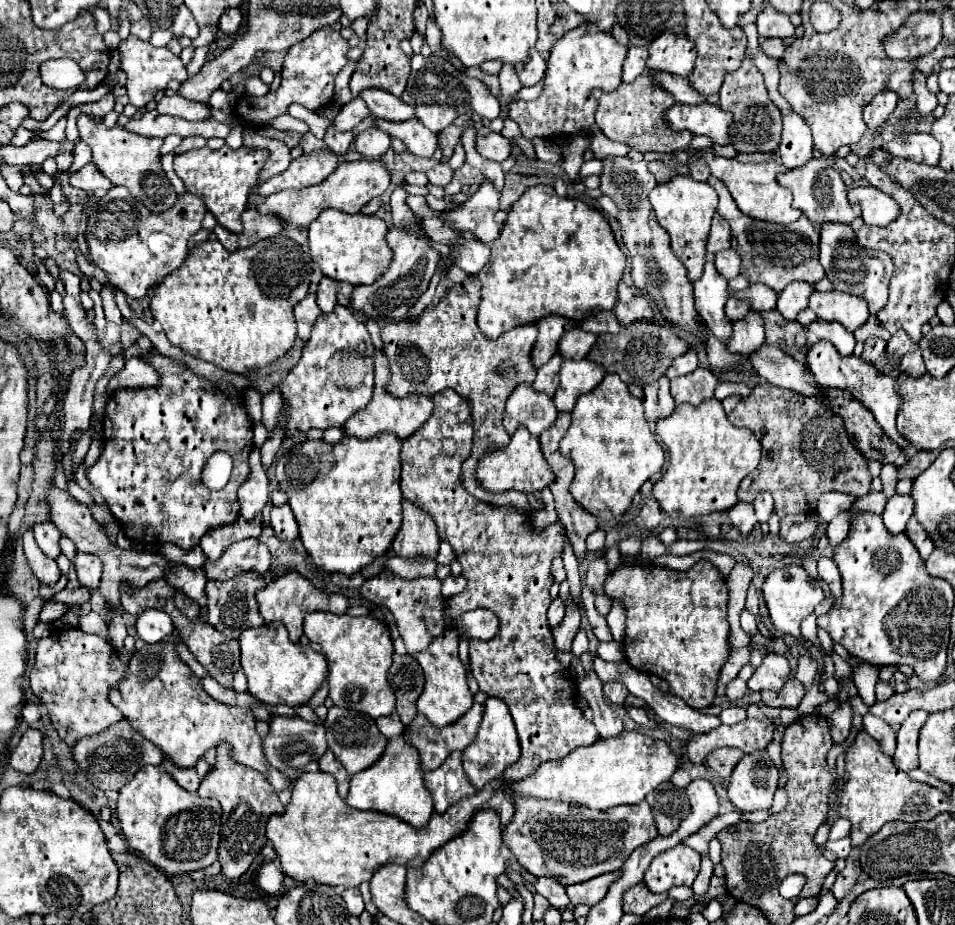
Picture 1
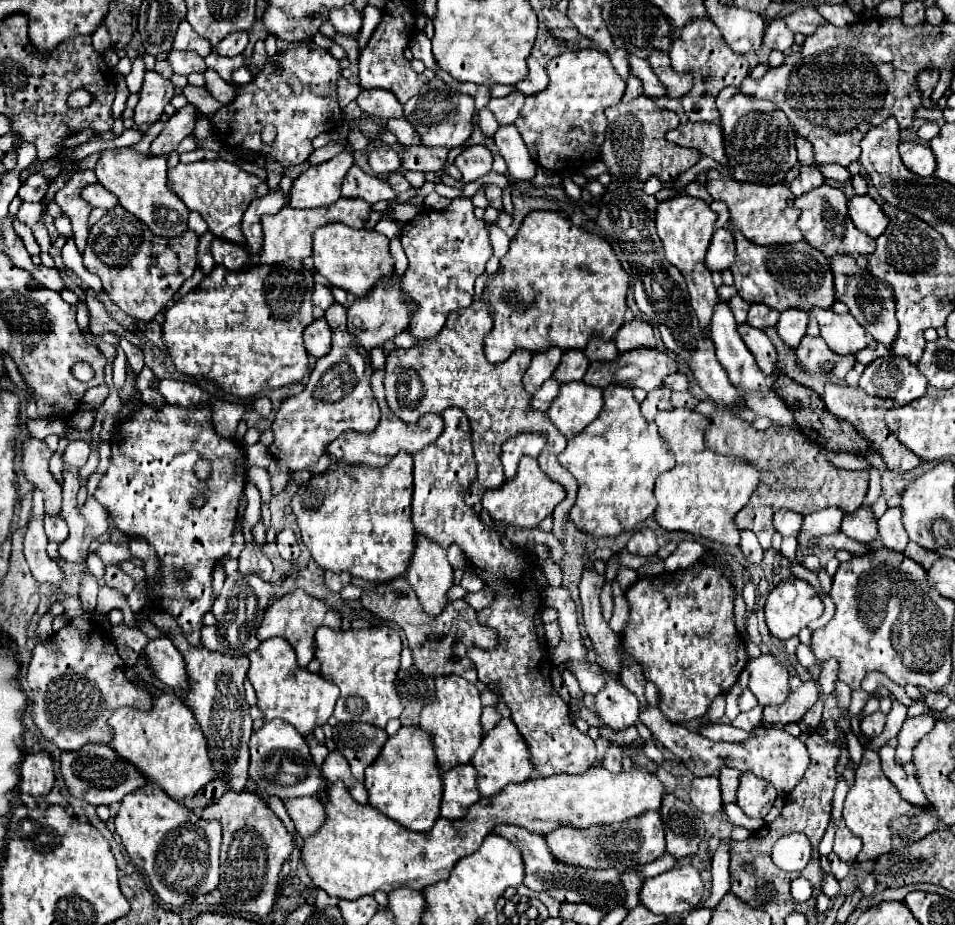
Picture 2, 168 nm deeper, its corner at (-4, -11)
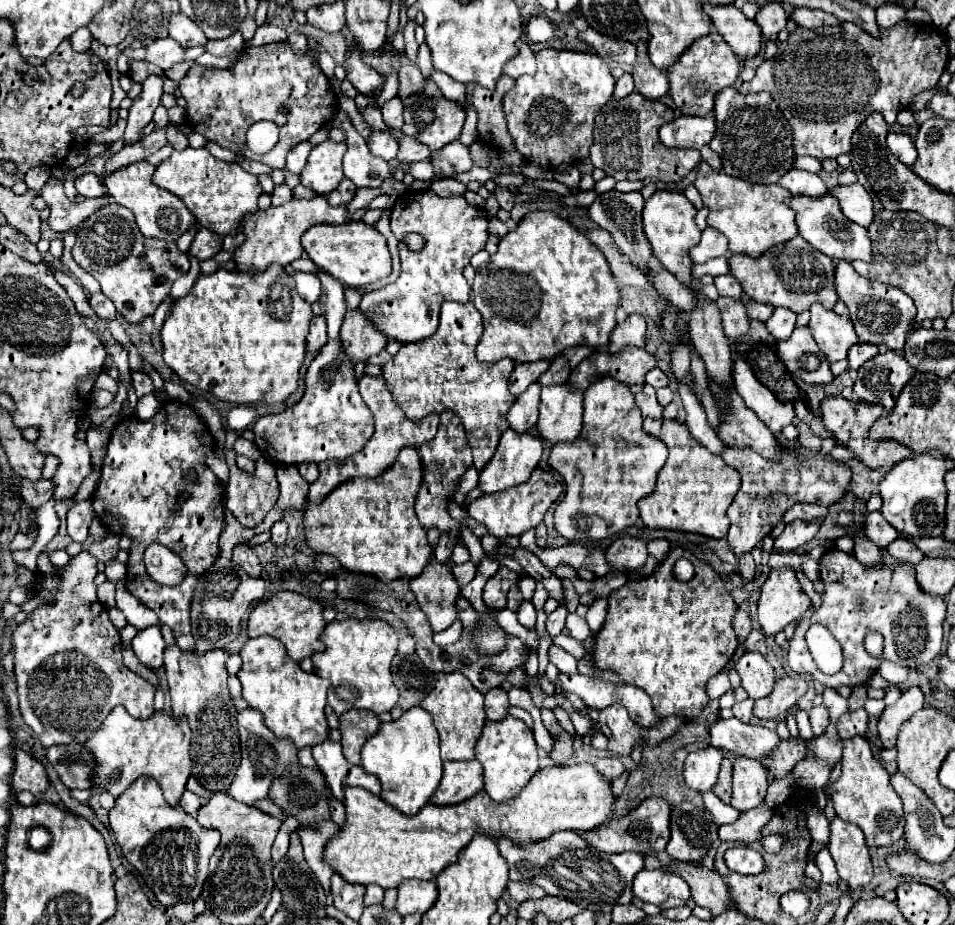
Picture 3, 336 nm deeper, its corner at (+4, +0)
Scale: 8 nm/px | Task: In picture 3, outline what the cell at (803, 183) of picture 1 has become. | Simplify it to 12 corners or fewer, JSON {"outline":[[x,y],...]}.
{"outline":[[830,194],[794,196],[798,234],[834,260],[872,262],[868,230]]}

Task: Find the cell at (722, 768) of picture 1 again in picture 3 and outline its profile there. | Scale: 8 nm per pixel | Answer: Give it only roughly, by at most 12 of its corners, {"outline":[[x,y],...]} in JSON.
{"outline":[[732,760],[722,762],[720,778],[712,788],[724,804],[730,804]]}

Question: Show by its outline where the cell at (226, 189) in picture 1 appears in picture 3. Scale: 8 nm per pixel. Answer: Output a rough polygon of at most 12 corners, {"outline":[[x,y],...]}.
{"outline":[[206,148],[174,150],[152,182],[198,224],[236,236],[258,176]]}

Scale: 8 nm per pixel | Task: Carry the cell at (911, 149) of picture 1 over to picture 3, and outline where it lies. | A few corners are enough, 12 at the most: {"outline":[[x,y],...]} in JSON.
{"outline":[[890,132],[888,150],[906,166],[918,158],[908,134]]}

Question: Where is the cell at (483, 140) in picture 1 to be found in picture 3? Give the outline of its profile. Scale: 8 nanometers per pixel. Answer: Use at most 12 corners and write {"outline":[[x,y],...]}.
{"outline":[[458,140],[434,152],[434,176],[454,178],[472,168]]}

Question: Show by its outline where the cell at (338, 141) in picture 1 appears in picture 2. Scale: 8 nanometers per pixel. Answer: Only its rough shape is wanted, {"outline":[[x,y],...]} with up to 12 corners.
{"outline":[[354,163],[342,195],[368,203],[392,201],[388,181],[366,175]]}

